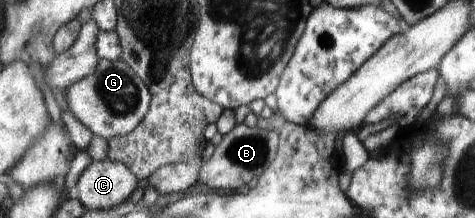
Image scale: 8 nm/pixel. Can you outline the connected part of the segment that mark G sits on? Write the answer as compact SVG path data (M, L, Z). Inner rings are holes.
M99 59L89 76L66 90L68 110L91 130L94 136L109 141L129 134L149 110L151 93L145 82L122 59L115 62Z

